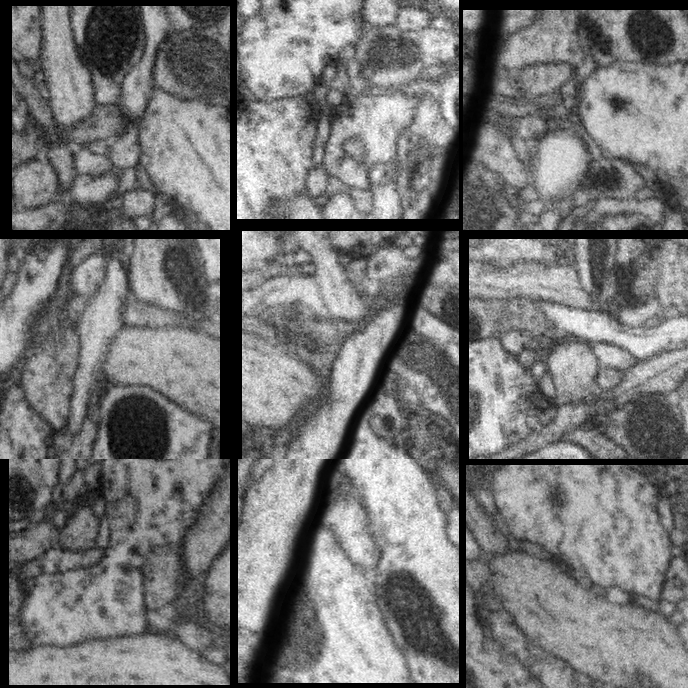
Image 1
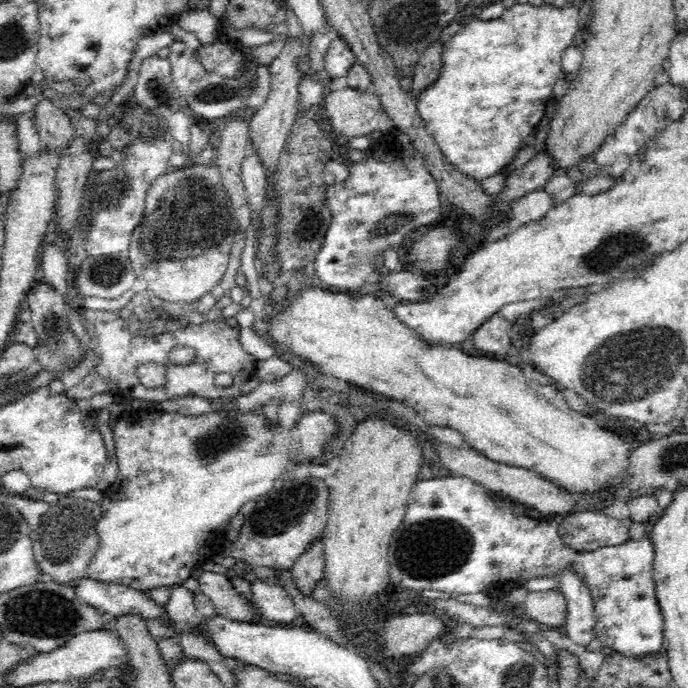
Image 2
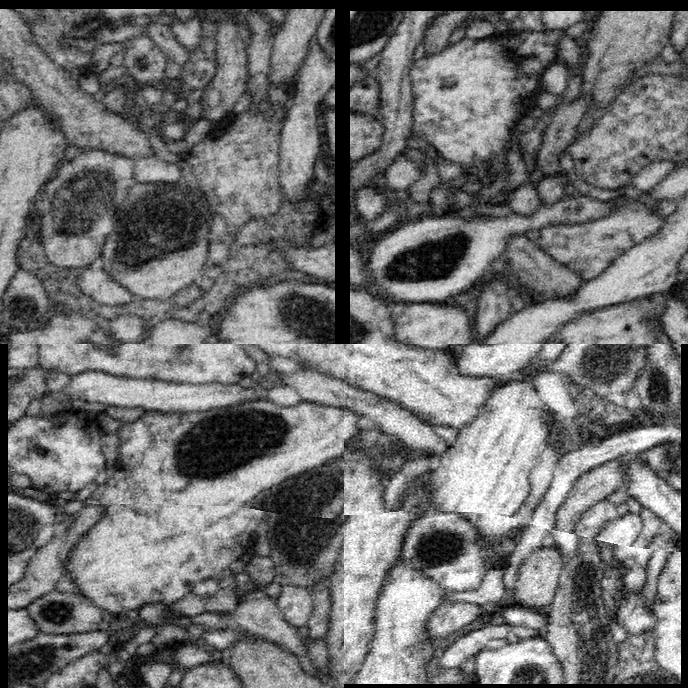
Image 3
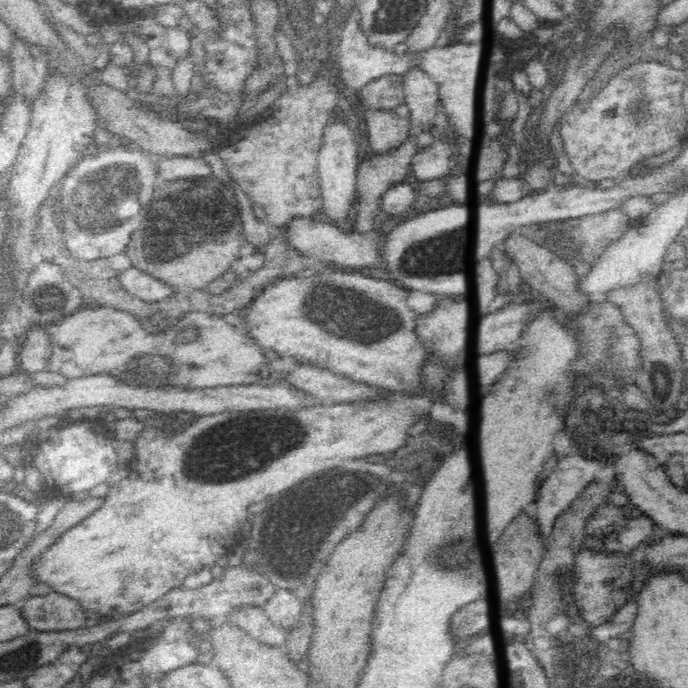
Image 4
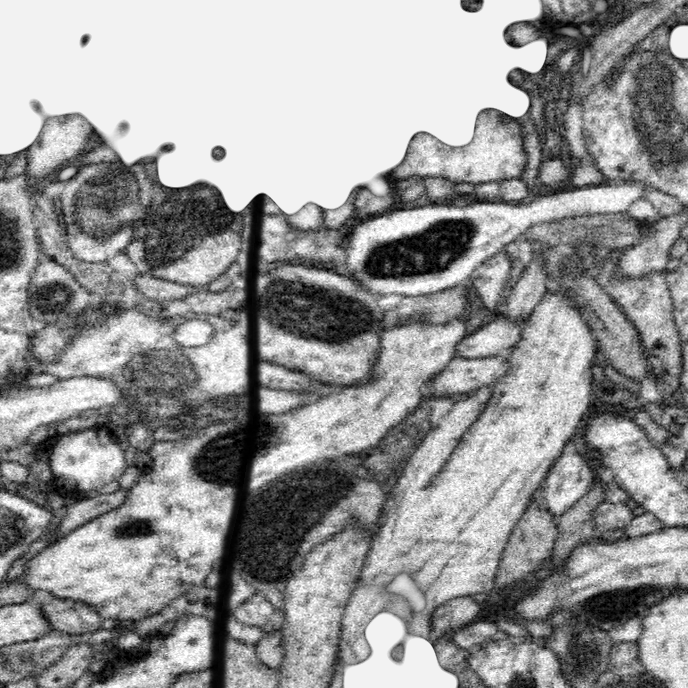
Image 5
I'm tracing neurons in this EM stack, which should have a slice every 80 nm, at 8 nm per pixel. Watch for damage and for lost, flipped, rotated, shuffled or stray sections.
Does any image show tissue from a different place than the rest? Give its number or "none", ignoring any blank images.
none

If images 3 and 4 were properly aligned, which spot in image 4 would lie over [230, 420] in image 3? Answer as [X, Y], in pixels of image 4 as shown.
[242, 422]

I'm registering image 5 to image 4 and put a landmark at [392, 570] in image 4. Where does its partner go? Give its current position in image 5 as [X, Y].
[366, 569]

